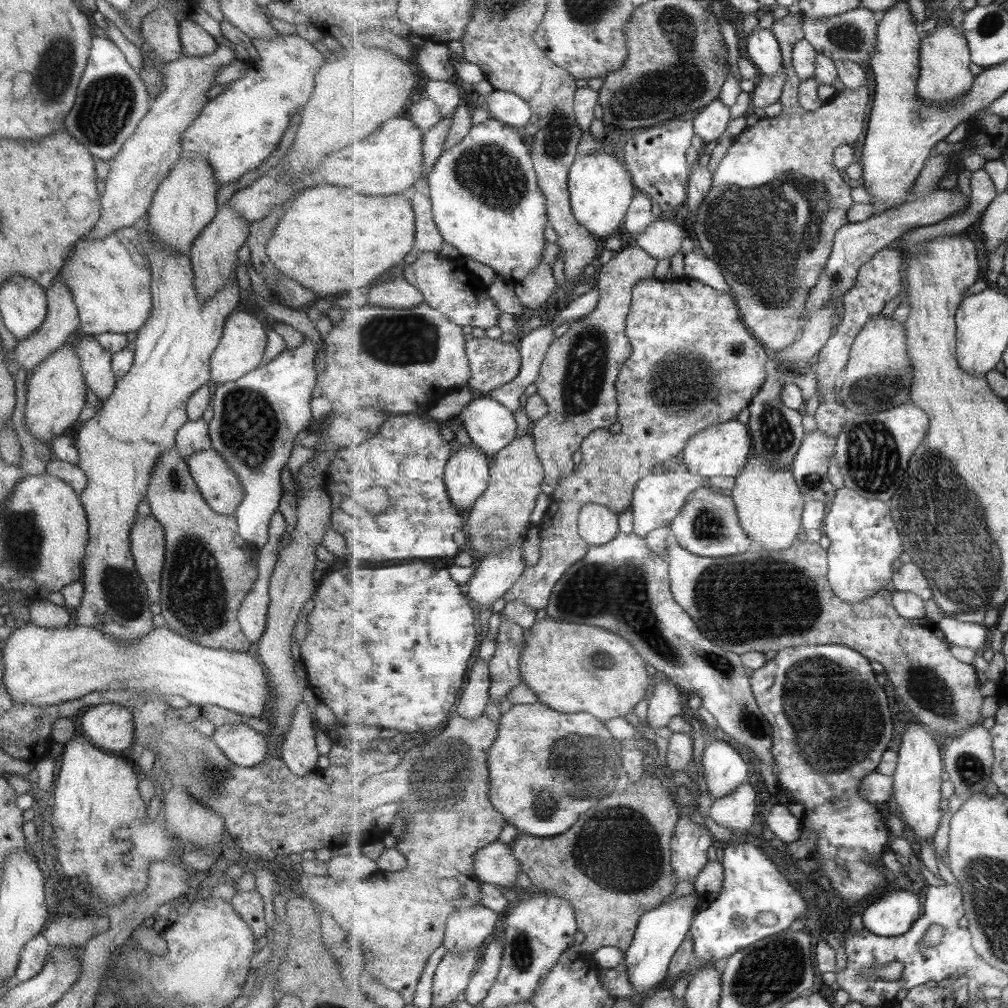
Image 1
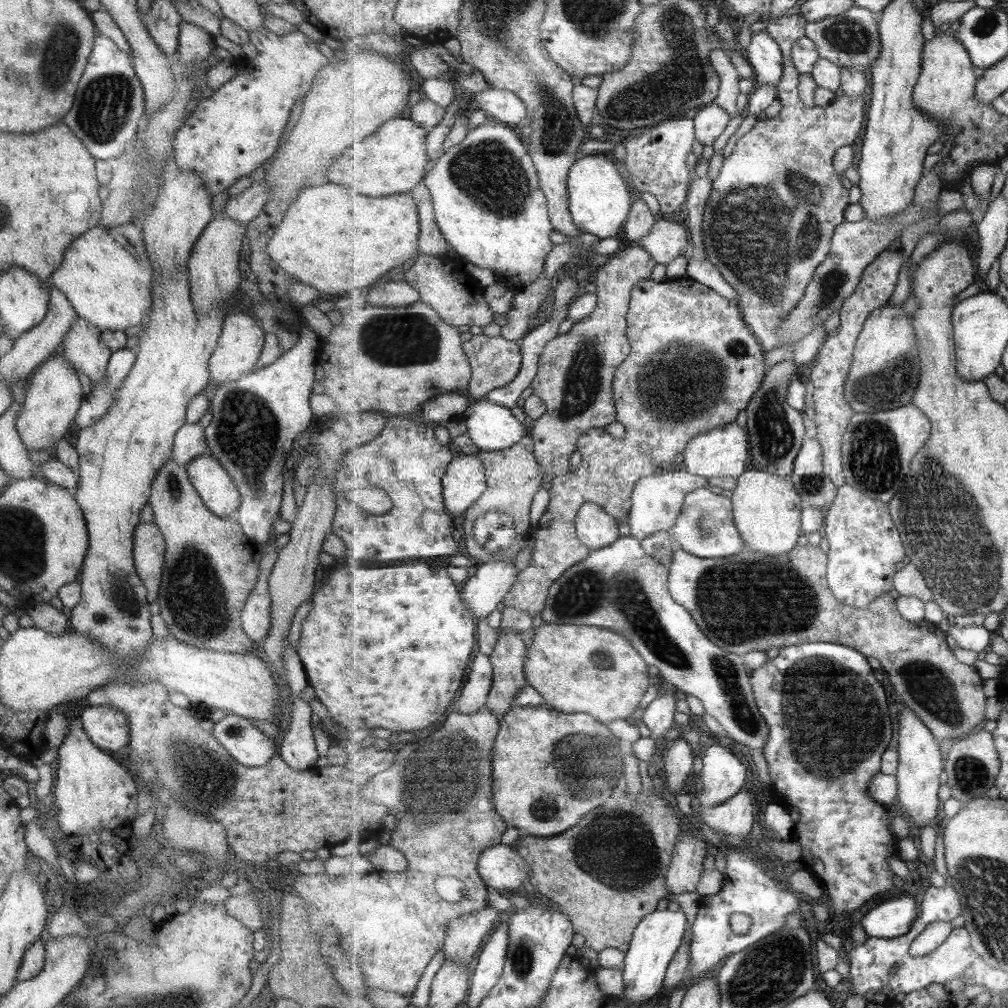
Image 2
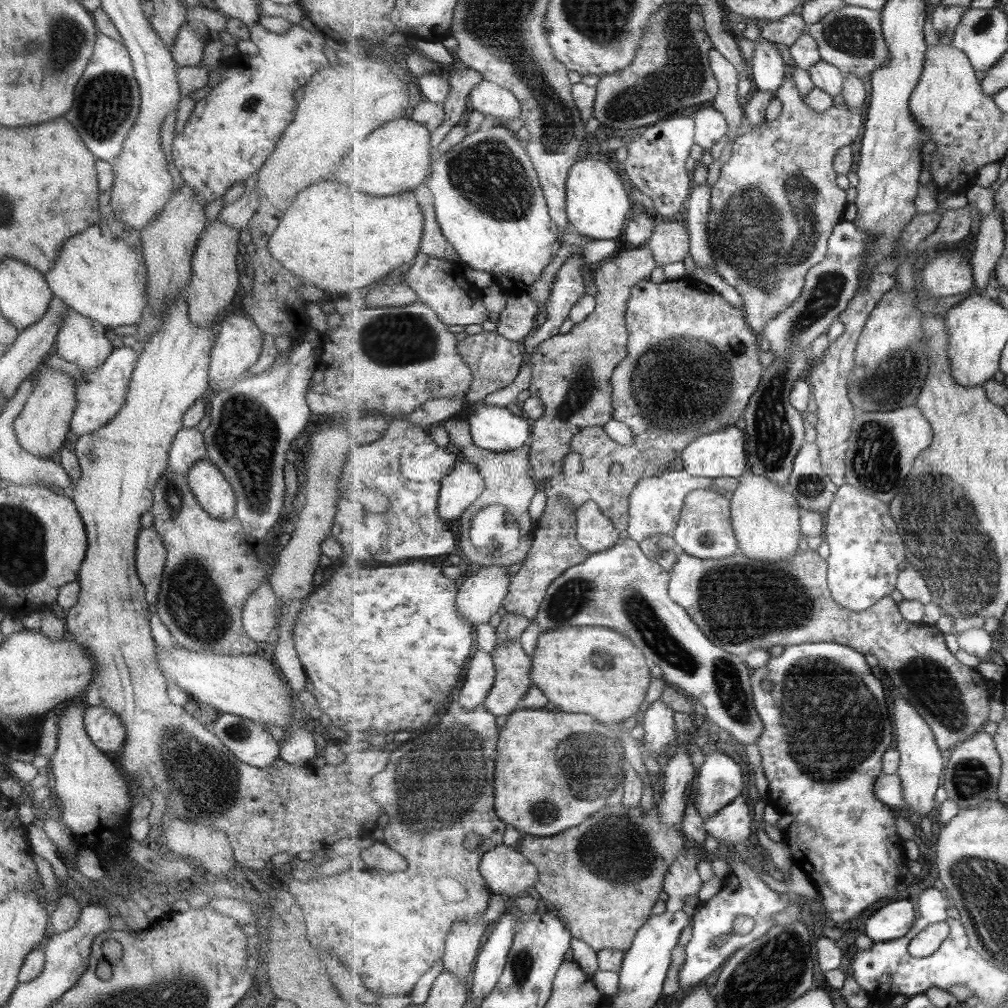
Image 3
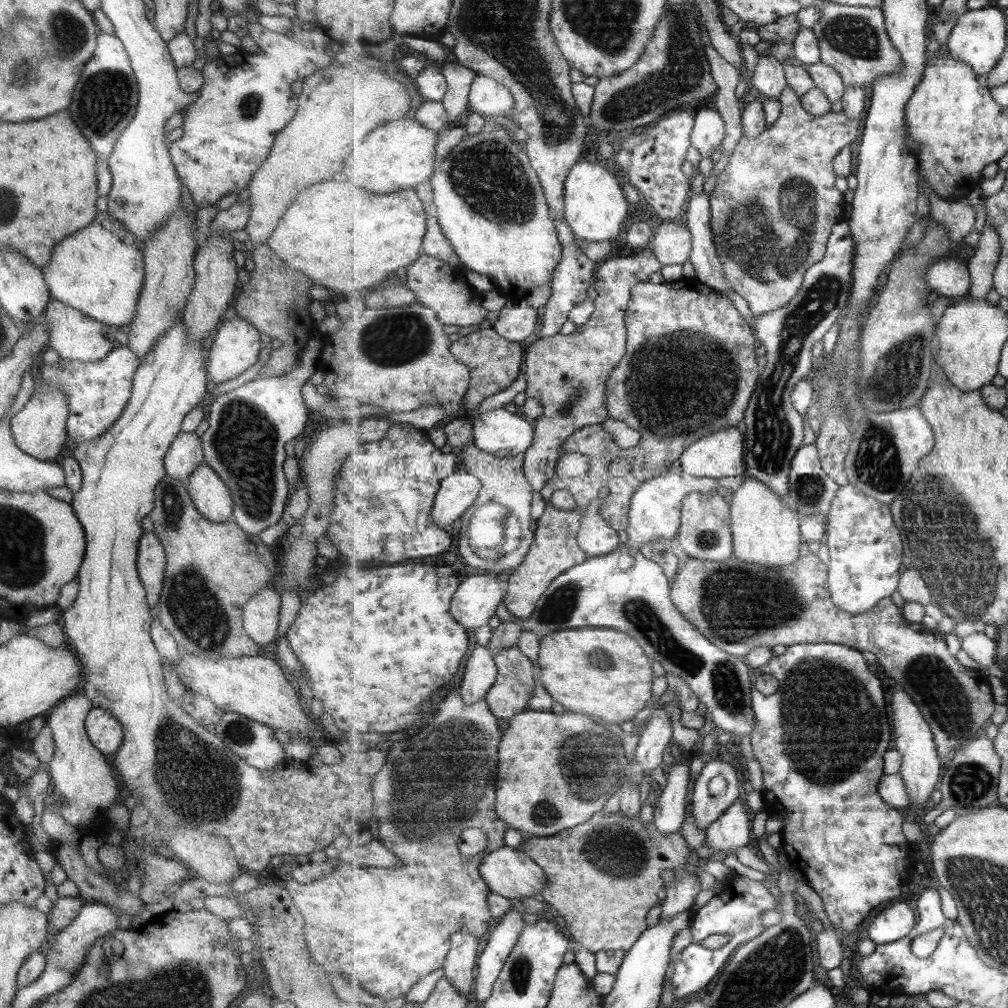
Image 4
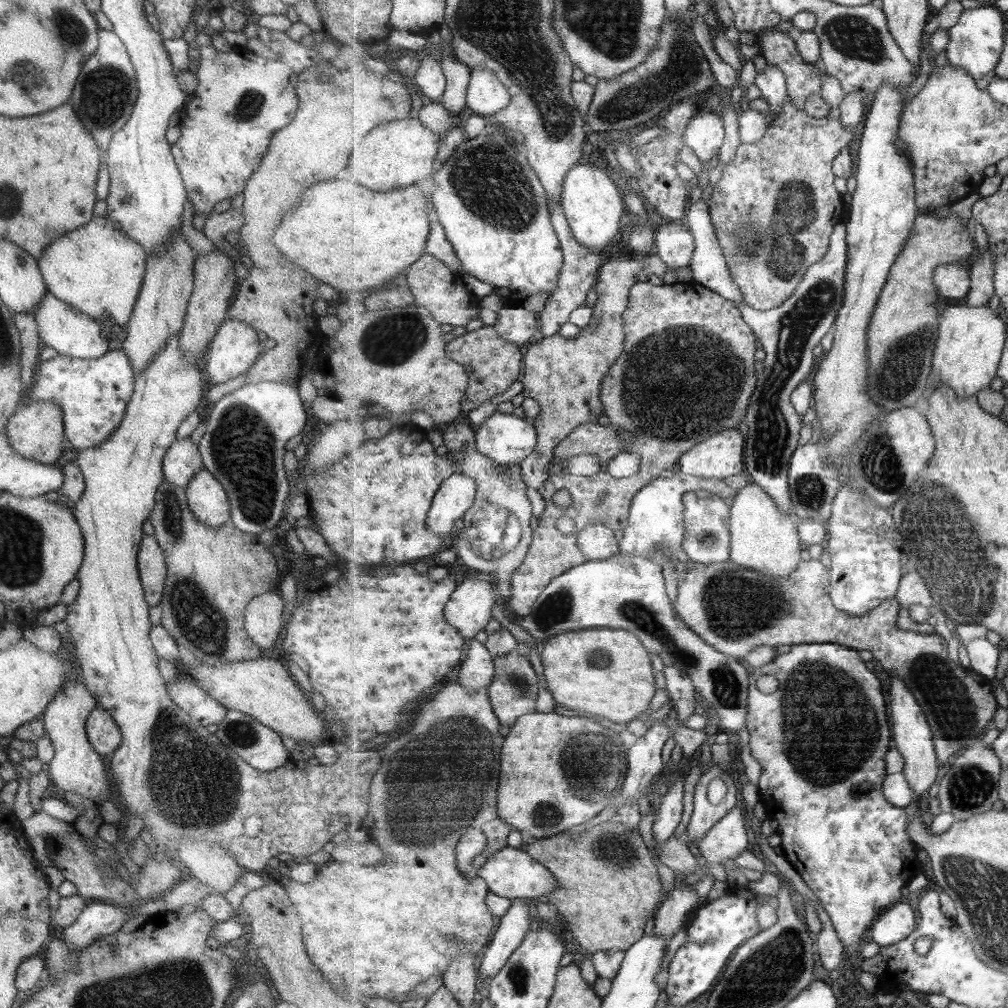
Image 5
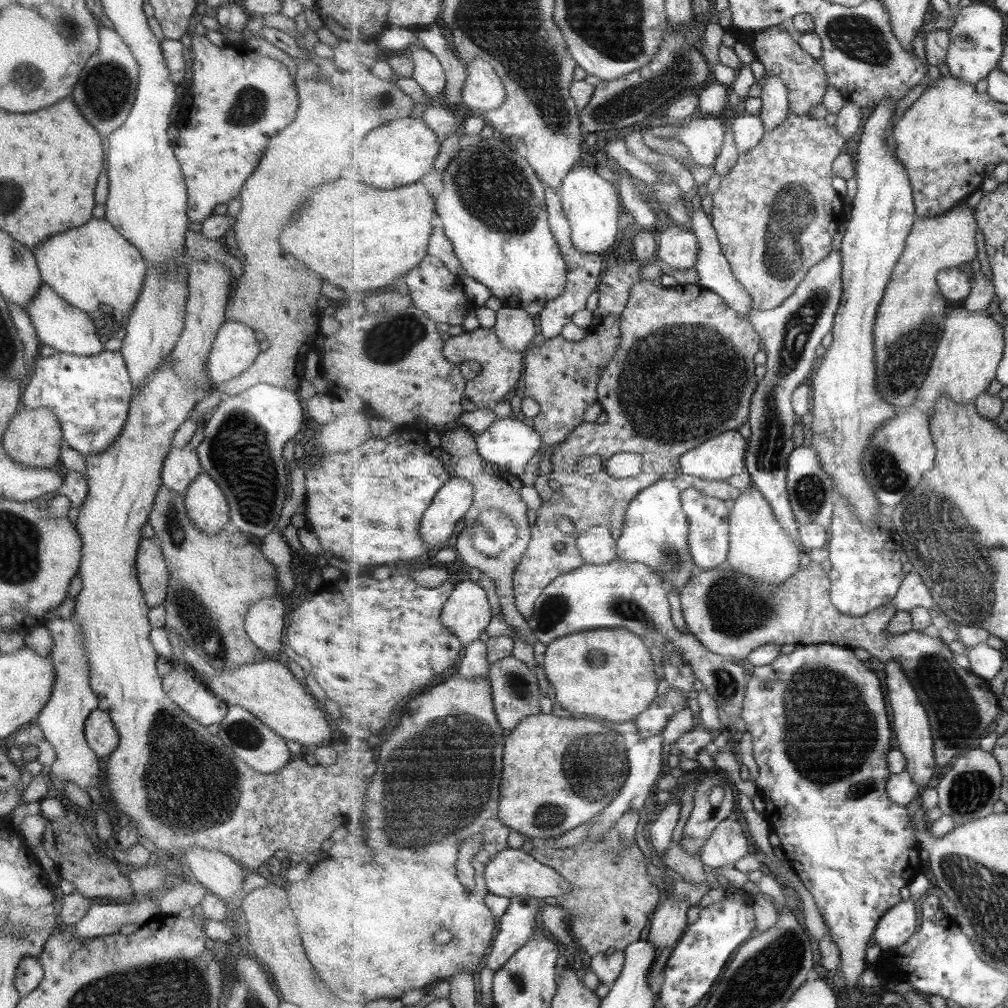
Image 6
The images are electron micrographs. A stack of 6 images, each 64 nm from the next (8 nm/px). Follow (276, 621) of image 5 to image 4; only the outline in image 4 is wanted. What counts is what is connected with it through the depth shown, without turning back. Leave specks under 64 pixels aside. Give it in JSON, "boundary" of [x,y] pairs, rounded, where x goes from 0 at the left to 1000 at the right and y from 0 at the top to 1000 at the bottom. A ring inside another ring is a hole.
{"boundary":[[[269,581],[254,587],[240,603],[240,622],[245,631],[259,641],[267,641],[275,633],[278,589]]]}

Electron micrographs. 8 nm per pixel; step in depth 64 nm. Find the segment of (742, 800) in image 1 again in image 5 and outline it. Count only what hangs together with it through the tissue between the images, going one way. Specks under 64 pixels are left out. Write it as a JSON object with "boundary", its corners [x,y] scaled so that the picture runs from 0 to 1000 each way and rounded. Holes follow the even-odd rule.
{"boundary":[[[727,802],[693,836],[692,843],[697,855],[715,857],[723,851],[735,849],[743,841],[741,815],[735,802]]]}

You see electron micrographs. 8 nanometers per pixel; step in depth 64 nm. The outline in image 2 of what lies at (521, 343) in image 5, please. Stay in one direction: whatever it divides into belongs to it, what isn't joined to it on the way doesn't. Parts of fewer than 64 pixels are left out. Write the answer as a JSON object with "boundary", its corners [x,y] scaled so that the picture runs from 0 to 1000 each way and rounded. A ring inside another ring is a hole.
{"boundary":[[[537,273],[529,281],[521,281],[510,290],[508,307],[503,310],[502,322],[498,324],[498,333],[501,337],[516,339],[525,332],[531,323],[530,315],[536,310],[539,298],[548,289],[547,277]]]}

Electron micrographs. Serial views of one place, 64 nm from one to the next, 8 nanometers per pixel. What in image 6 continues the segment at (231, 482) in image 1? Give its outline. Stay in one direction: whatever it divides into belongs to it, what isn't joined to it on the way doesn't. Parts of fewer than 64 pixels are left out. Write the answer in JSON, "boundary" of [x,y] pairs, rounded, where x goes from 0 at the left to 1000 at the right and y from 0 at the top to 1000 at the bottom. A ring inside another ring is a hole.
{"boundary":[[[203,468],[195,471],[182,488],[185,511],[201,530],[215,530],[228,523],[228,508],[219,485]]]}

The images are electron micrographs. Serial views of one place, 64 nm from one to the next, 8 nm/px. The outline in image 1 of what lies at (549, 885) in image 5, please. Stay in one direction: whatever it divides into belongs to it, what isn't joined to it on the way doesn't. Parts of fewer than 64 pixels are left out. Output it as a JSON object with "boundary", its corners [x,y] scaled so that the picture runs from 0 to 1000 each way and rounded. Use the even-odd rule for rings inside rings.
{"boundary":[[[491,835],[472,848],[472,867],[478,876],[509,882],[515,873],[518,859],[509,847],[507,838]]]}

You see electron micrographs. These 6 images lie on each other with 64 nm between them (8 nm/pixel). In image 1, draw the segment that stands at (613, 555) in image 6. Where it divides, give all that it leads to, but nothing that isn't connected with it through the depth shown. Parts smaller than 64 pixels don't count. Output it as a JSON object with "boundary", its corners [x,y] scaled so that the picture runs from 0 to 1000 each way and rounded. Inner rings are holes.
{"boundary":[[[581,500],[576,505],[576,532],[585,541],[605,539],[614,528],[614,511],[598,500]]]}

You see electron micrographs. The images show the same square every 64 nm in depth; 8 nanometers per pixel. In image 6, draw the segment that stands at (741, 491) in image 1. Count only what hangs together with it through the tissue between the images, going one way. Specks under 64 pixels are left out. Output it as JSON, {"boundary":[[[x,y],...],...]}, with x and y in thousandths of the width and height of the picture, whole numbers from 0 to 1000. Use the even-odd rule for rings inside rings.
{"boundary":[[[749,482],[741,484],[729,497],[724,507],[724,547],[720,560],[728,566],[745,571],[750,579],[770,579],[774,581],[794,566],[795,546],[786,536],[786,532],[775,522],[764,498]]]}

